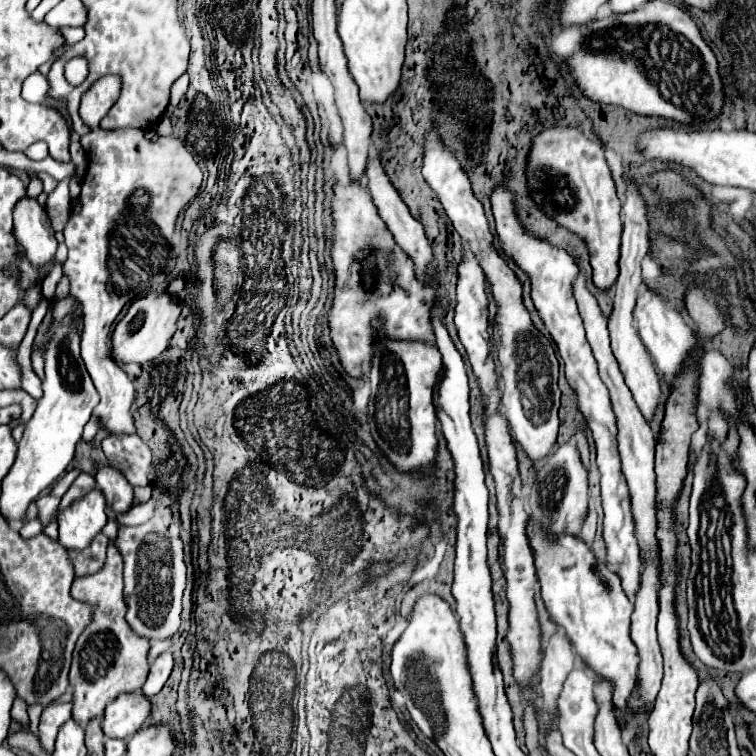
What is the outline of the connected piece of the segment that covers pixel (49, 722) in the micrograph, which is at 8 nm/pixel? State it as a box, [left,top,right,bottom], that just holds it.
[38,703,72,755]

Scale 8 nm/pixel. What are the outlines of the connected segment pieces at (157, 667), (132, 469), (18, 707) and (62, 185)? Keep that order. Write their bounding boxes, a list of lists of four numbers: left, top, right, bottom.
[[142,651,172,699],[102,435,150,487],[12,697,28,727],[48,177,70,231]]

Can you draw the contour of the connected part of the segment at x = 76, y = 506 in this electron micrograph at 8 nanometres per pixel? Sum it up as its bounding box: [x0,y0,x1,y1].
[58,487,106,549]

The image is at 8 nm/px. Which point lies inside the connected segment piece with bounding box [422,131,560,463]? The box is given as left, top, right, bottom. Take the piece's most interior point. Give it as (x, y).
(531, 399)

